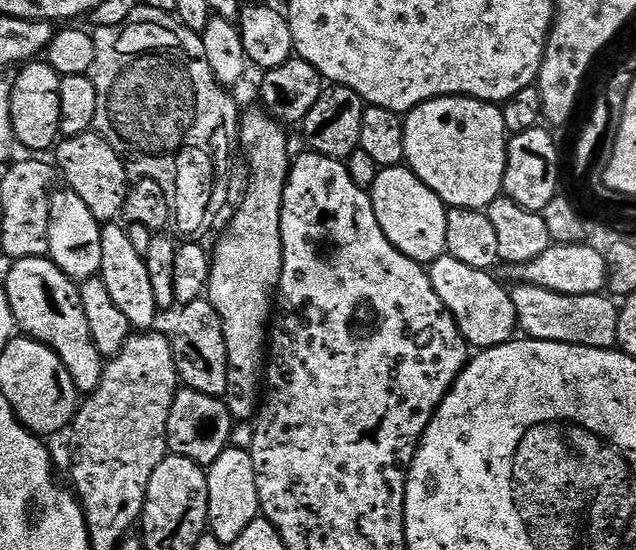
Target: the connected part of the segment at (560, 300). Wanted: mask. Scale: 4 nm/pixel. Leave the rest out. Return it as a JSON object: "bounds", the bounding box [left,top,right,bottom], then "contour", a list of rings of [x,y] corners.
{"bounds":[510,282,620,350],"contour":[[[520,282],[514,285],[510,290],[511,300],[517,313],[518,328],[524,336],[607,350],[612,350],[618,344],[620,308],[610,296],[595,295],[597,293],[565,295],[532,283]]]}

